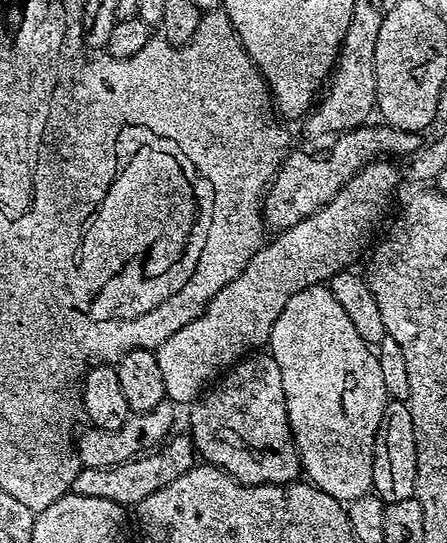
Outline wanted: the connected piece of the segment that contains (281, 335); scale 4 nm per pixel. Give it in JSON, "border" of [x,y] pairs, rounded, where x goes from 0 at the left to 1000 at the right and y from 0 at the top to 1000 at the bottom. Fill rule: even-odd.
{"border":[[[723,523],[691,525],[687,532],[667,536],[667,543],[658,543],[649,558],[631,565],[631,580],[622,580],[609,615],[600,619],[600,635],[613,669],[622,669],[622,683],[631,683],[644,786],[653,796],[653,816],[669,836],[678,877],[763,926],[834,906],[837,808],[846,779],[855,779],[855,757],[864,757],[872,737],[834,637],[823,635],[810,617],[801,617],[792,595],[783,595],[783,580],[765,573],[756,551],[747,551],[747,543]]]}

